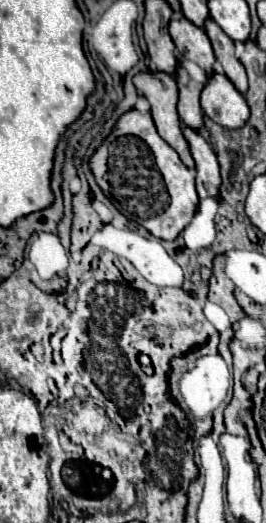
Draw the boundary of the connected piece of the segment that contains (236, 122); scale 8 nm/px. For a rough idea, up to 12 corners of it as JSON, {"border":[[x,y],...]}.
{"border":[[213,71],[201,107],[215,123],[237,129],[249,119],[245,97]]}

